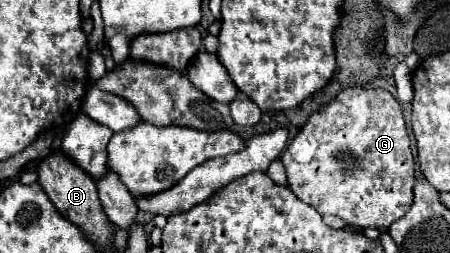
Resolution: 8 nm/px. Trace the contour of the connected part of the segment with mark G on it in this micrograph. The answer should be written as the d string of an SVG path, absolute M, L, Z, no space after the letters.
M343 89L323 111L309 117L307 125L283 151L281 163L287 169L291 191L301 201L319 213L341 217L349 227L373 227L387 231L393 221L401 219L411 209L409 205L413 203L415 161L409 147L409 135L399 101L385 89Z

